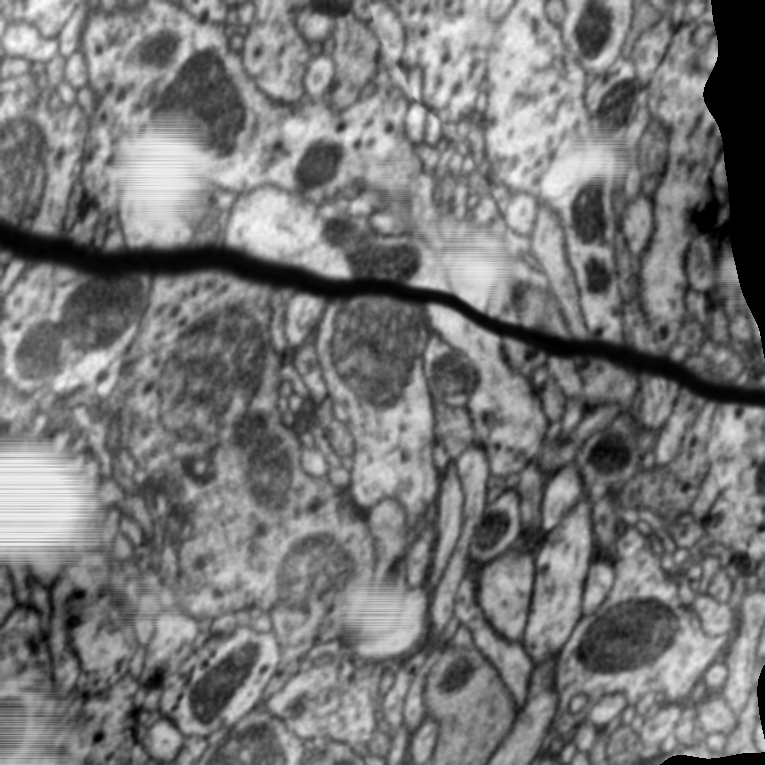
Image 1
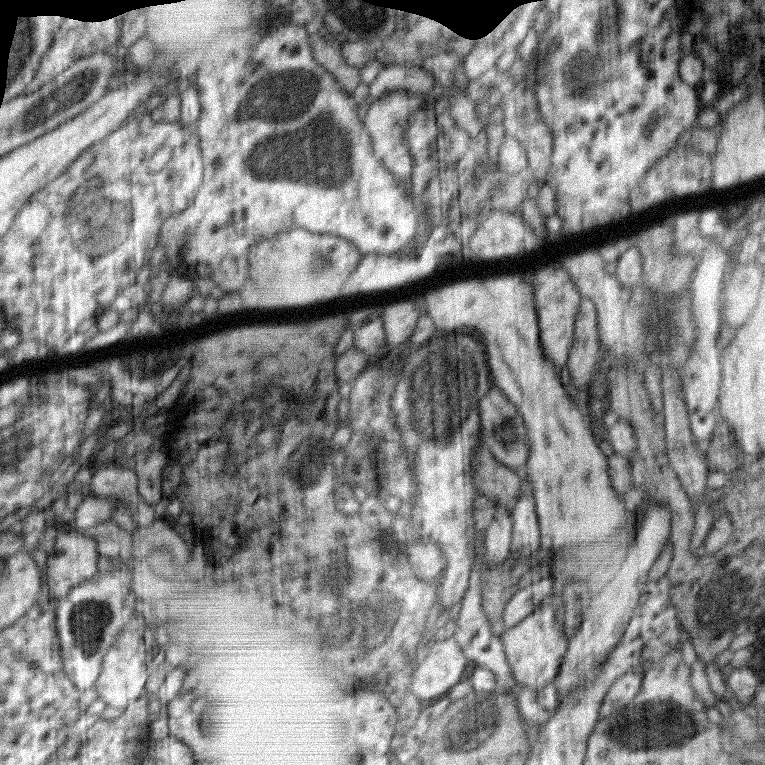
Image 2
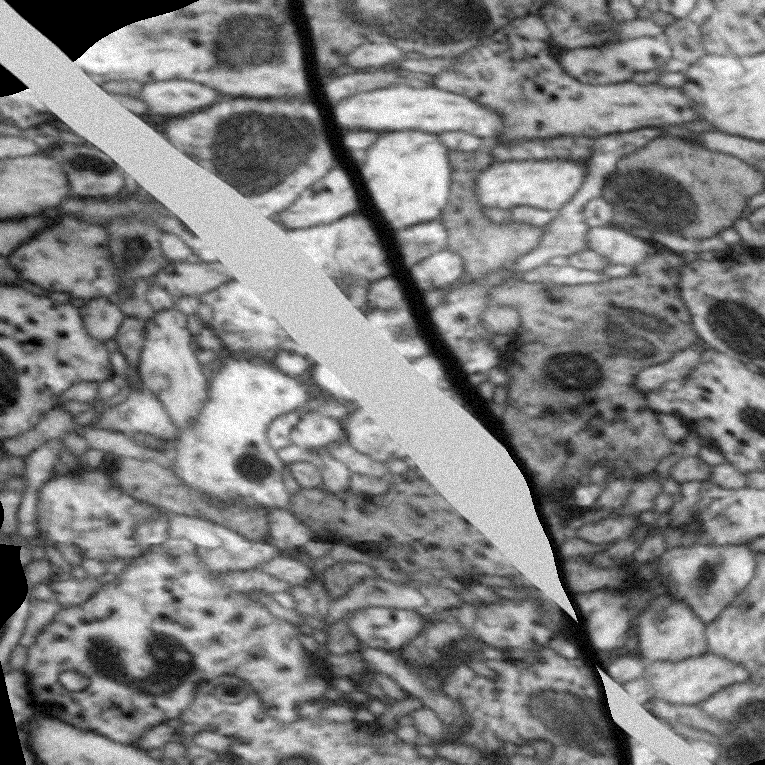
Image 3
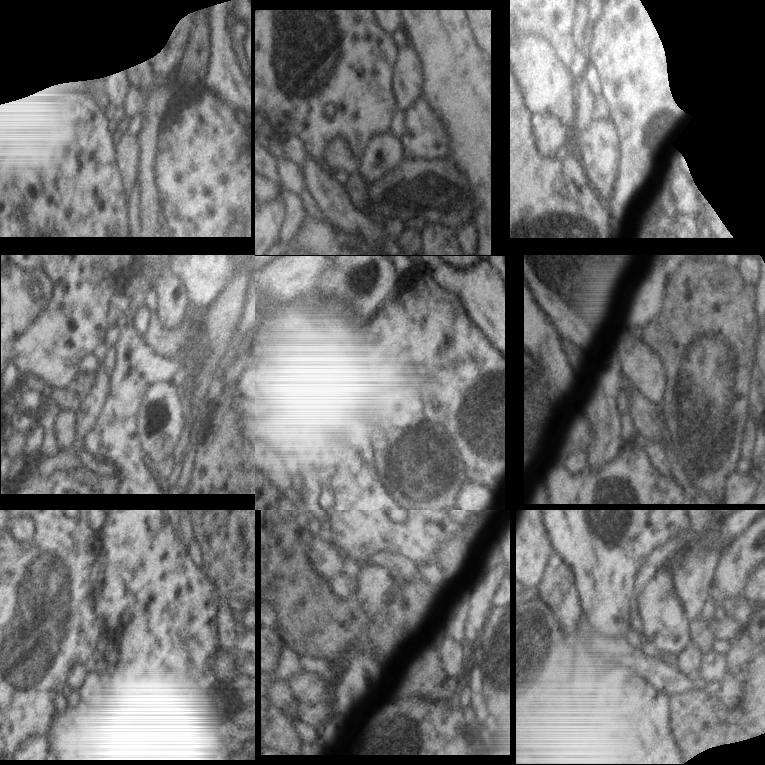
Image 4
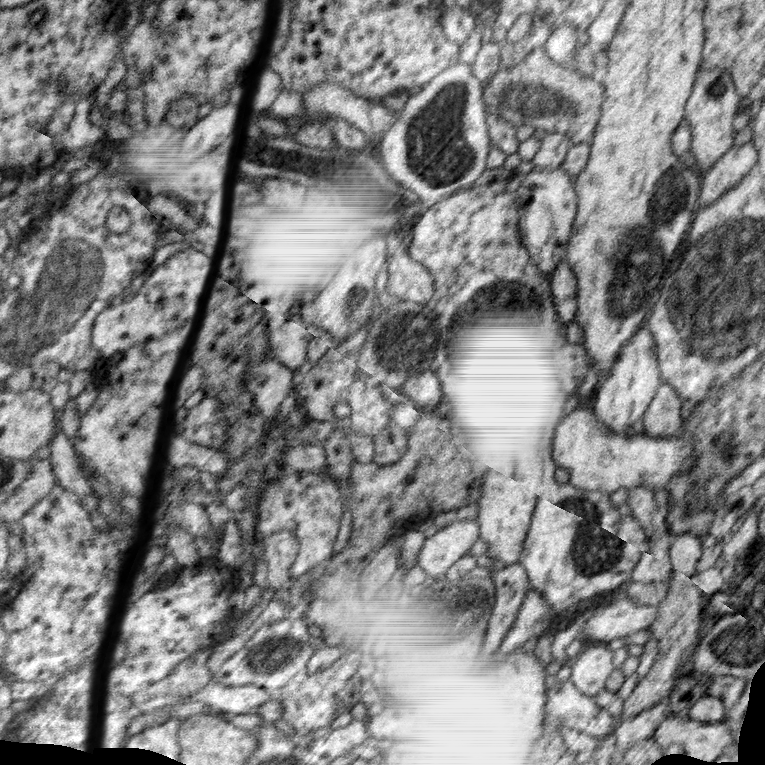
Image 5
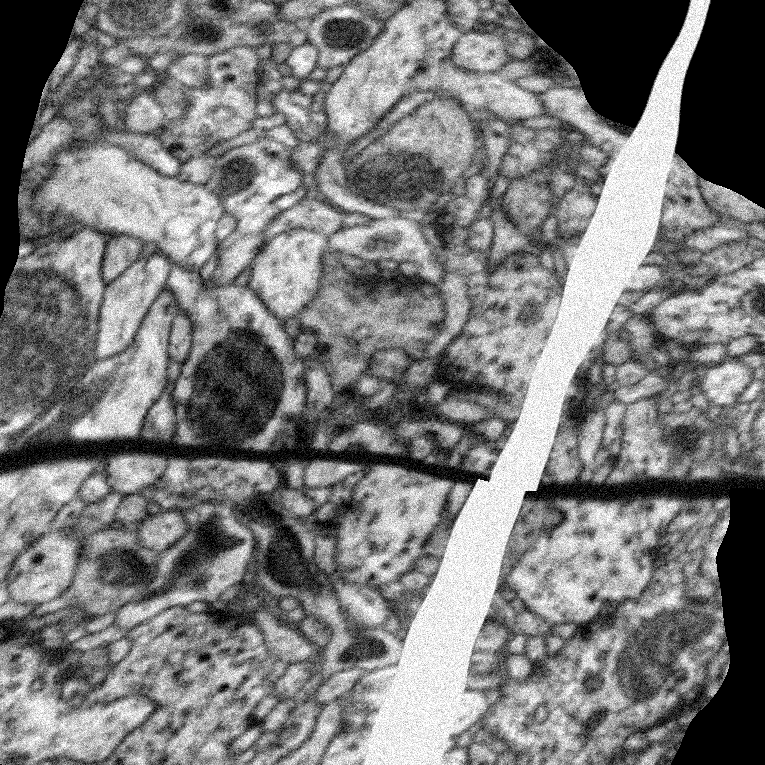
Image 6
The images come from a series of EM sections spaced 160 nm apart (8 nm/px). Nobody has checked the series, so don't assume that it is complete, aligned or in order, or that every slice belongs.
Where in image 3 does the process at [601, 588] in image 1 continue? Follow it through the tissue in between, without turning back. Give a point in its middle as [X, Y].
[623, 58]

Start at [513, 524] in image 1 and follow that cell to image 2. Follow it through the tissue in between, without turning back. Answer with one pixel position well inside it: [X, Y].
[522, 605]

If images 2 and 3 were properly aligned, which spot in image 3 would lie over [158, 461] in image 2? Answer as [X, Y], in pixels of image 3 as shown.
[534, 594]

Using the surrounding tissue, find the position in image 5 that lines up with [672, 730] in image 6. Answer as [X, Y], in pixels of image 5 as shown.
[16, 215]

